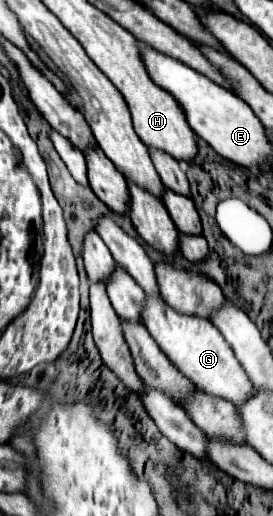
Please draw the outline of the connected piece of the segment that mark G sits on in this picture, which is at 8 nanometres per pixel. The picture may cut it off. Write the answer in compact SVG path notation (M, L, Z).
M153 296L145 298L143 320L163 354L175 364L175 368L179 368L179 372L183 372L183 376L187 376L193 384L199 384L203 392L211 392L211 396L219 396L237 408L253 396L255 390L249 376L243 372L243 366L237 362L231 346L209 320L179 314L163 298Z

